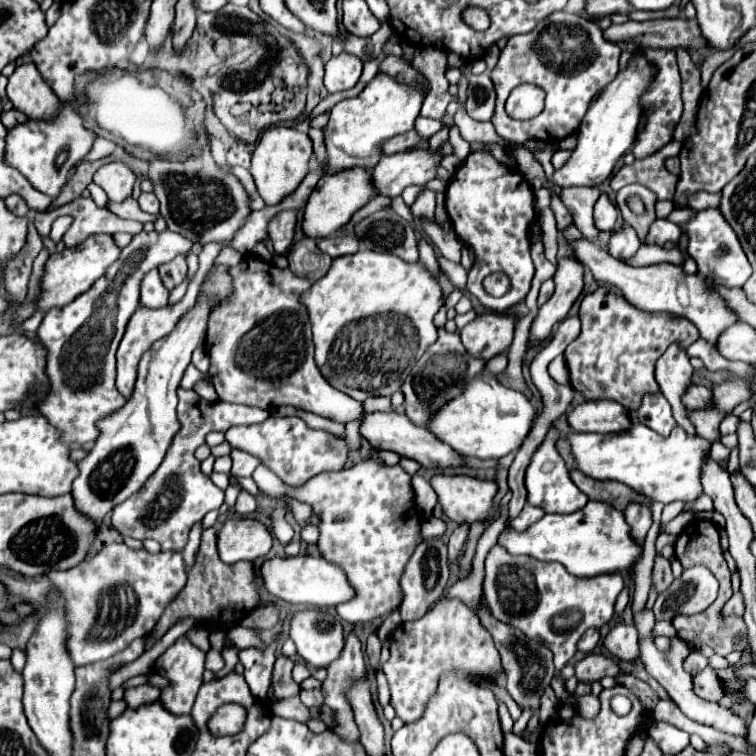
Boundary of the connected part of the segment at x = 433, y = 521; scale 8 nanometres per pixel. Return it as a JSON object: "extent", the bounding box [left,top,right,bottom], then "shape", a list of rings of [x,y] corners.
{"extent":[421,516,446,539],"shape":[[[430,516],[421,522],[421,535],[423,539],[441,537],[446,531],[446,524],[440,518]]]}

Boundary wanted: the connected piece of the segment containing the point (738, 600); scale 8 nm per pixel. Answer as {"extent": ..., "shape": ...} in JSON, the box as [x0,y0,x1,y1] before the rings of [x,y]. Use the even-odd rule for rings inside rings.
{"extent":[722,593,744,617],"shape":[[[734,593],[732,599],[724,605],[724,609],[722,609],[722,617],[728,617],[728,615],[738,615],[738,617],[742,617],[742,613],[744,613],[742,593]]]}

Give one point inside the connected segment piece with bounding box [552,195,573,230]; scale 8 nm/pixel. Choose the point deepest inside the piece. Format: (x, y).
(563, 217)

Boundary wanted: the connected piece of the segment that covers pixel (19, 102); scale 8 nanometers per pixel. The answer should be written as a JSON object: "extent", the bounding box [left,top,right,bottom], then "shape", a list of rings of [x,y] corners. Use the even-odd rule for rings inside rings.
{"extent":[6,61,58,119],"shape":[[[32,61],[16,67],[16,71],[8,77],[6,93],[14,107],[30,119],[54,119],[58,111],[58,97],[44,83]]]}

